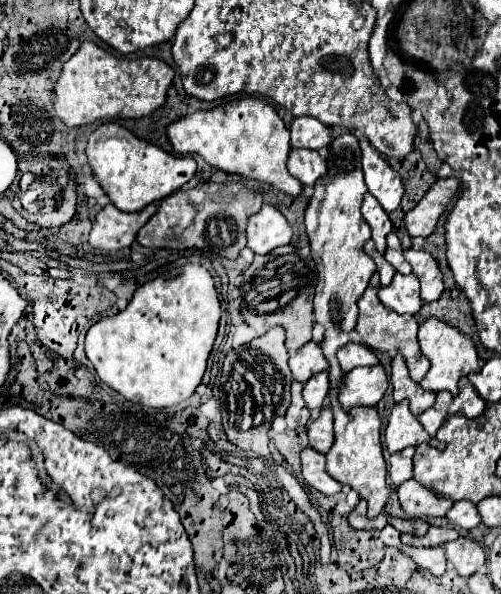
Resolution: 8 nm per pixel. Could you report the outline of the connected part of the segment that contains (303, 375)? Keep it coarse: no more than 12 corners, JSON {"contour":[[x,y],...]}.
{"contour":[[308,342],[290,354],[294,380],[304,384],[310,376],[326,372],[320,346]]}

